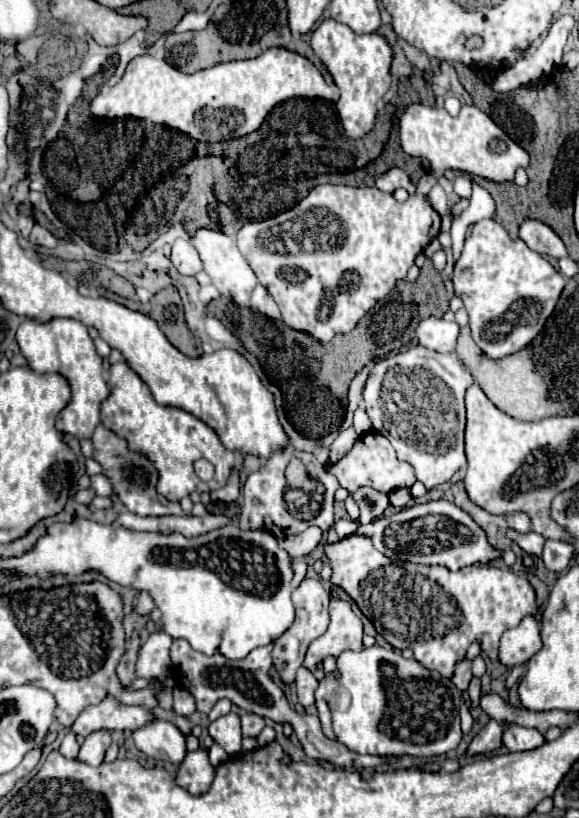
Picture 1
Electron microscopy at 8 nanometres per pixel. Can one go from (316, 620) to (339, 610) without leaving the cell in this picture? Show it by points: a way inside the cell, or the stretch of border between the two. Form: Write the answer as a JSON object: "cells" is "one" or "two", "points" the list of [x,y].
{"cells":"two","points":[[303,666],[309,645],[327,632],[330,623],[328,608],[332,597]]}

